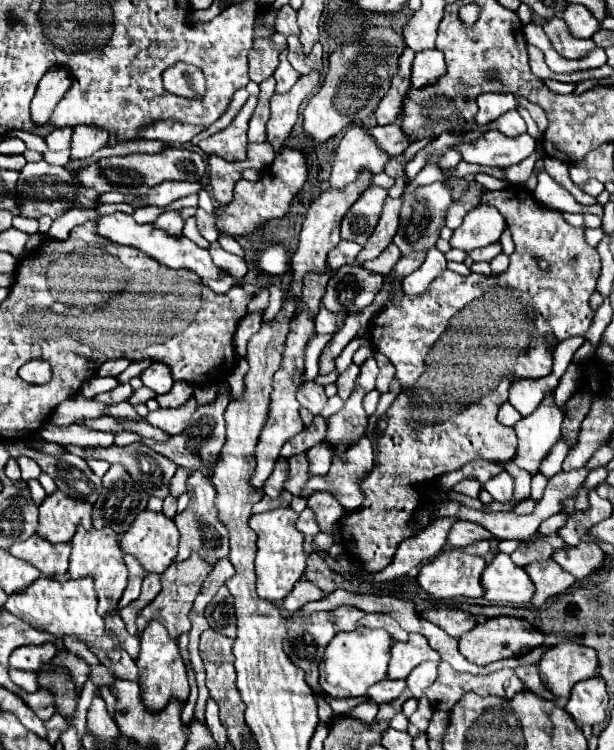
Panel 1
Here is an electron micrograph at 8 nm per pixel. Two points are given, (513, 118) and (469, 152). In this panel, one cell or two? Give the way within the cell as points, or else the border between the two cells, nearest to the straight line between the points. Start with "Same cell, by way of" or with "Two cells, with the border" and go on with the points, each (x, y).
Two cells, with the border (484, 130), (497, 130), (503, 133), (503, 135), (506, 135), (510, 138), (518, 137), (519, 135), (523, 135), (523, 133), (526, 132)

